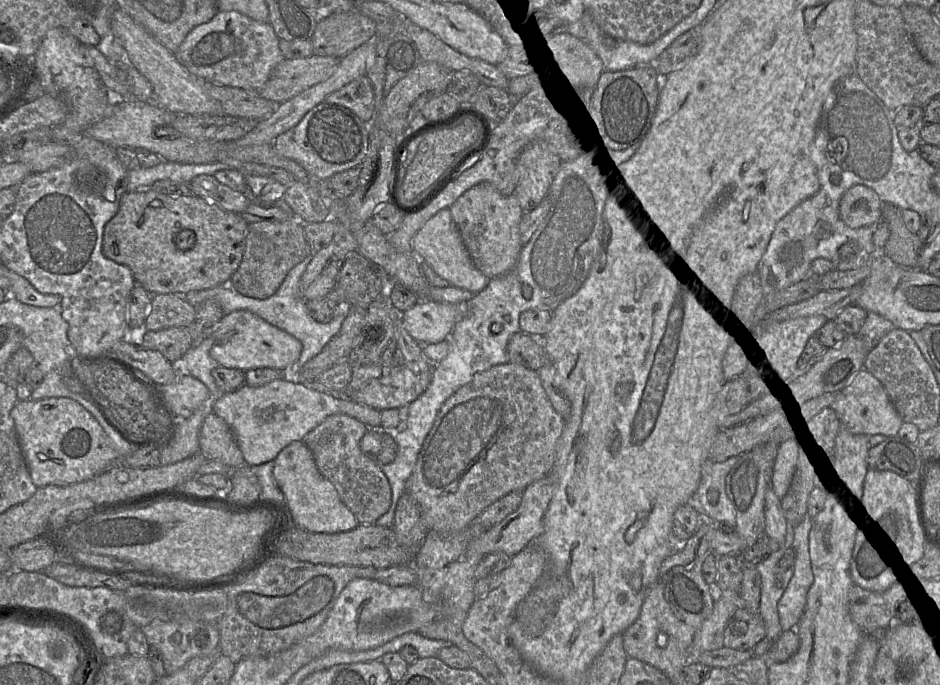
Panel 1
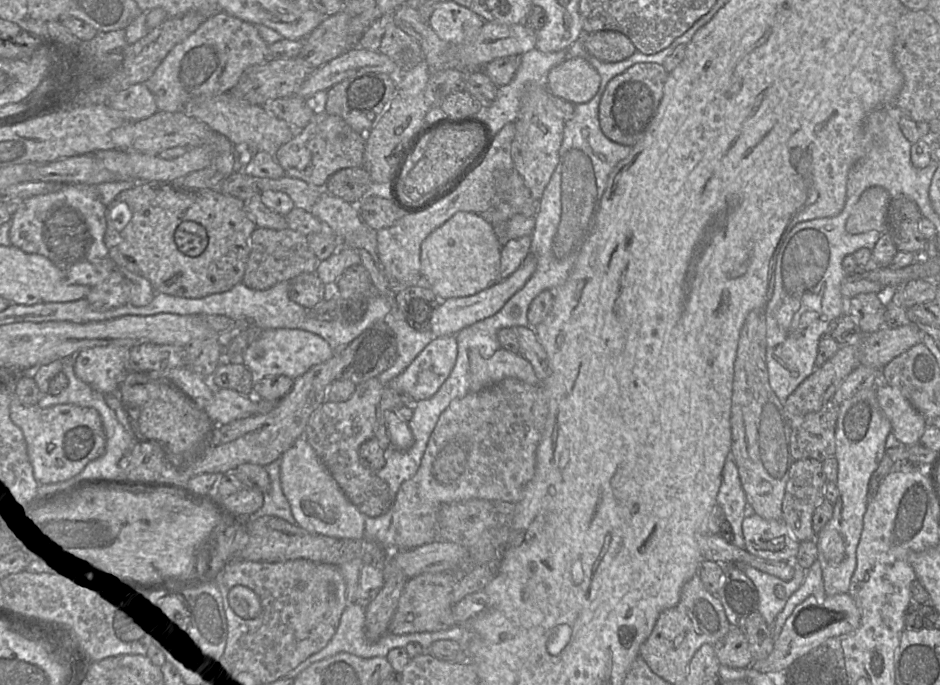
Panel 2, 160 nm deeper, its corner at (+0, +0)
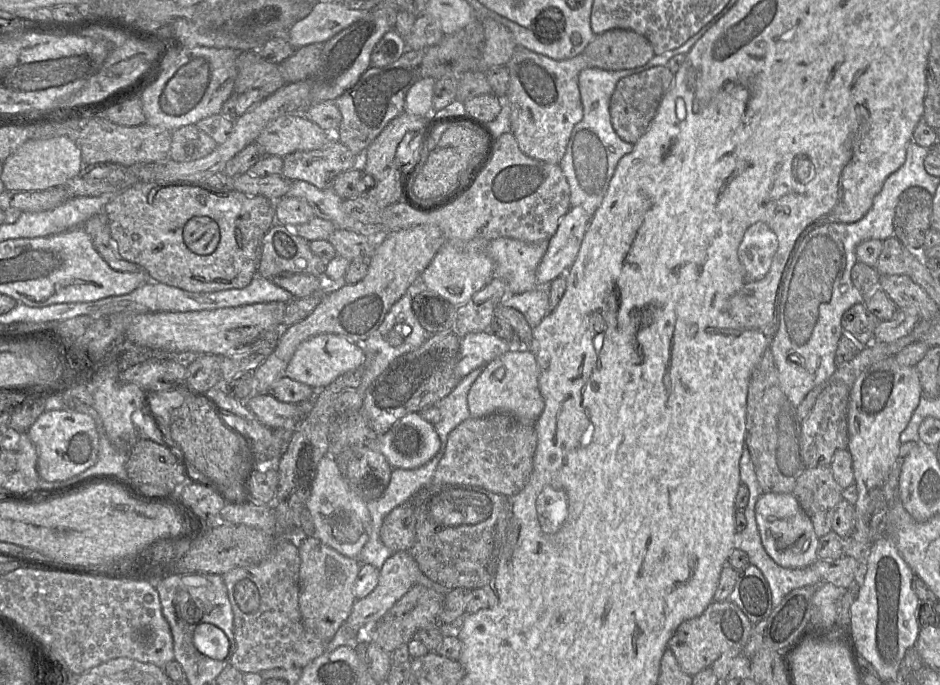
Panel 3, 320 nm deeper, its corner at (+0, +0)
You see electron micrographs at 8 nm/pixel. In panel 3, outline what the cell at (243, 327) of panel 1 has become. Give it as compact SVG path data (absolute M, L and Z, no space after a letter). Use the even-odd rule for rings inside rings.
M337 334L314 336L299 345L286 370L285 377L304 383L315 390L321 390L340 375L362 366L365 352L361 344Z

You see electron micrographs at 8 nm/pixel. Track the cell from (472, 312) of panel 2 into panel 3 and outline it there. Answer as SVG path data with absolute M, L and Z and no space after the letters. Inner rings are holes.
M575 206L561 218L558 229L548 241L546 253L538 265L538 285L548 286L554 279L566 275L577 258L592 216L582 207Z

